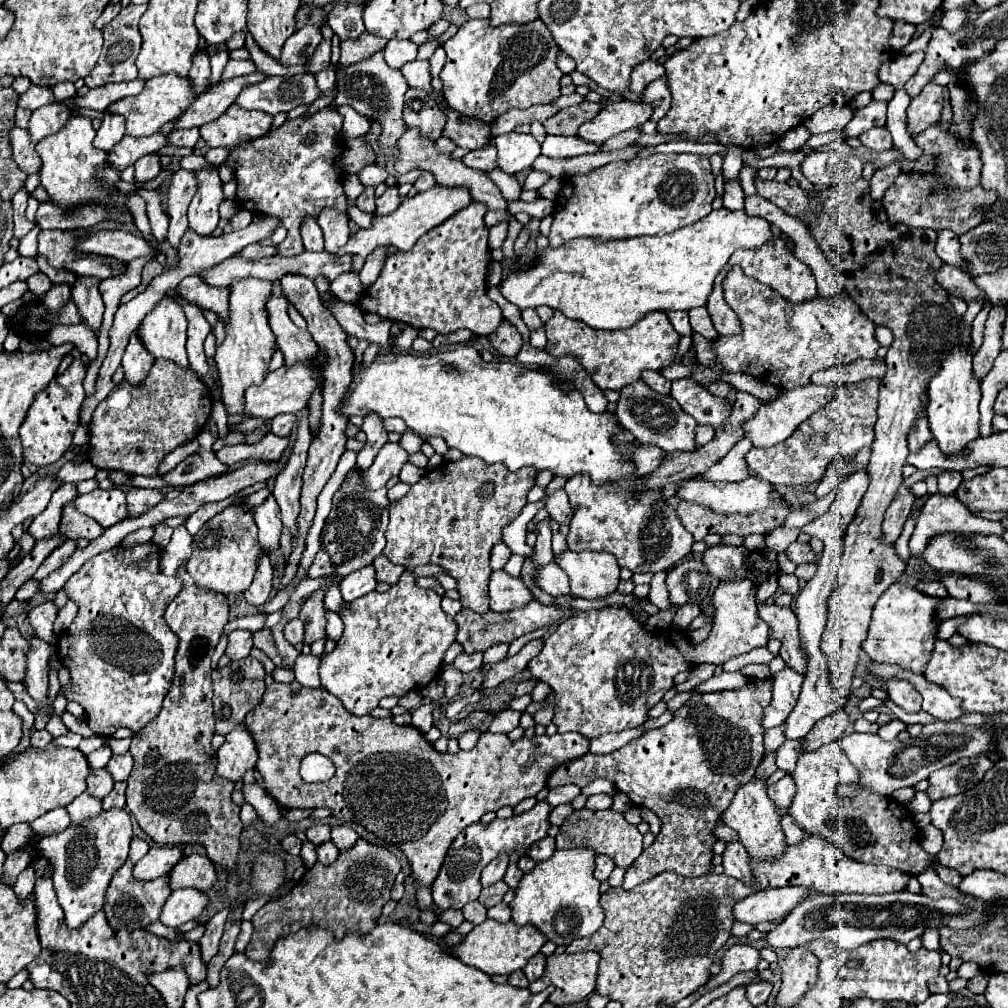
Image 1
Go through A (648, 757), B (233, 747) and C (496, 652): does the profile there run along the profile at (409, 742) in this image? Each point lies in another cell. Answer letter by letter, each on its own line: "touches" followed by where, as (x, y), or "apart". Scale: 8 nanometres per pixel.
A: touches (565, 764)
B: touches (253, 741)
C: apart

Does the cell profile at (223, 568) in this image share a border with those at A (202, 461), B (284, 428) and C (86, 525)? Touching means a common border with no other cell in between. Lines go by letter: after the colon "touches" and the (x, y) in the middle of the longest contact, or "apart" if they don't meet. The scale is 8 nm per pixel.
A: apart
B: apart
C: apart

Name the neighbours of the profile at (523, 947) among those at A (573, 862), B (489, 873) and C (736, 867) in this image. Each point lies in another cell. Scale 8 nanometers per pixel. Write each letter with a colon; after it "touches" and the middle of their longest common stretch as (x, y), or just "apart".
A: touches (531, 925)
B: apart
C: apart

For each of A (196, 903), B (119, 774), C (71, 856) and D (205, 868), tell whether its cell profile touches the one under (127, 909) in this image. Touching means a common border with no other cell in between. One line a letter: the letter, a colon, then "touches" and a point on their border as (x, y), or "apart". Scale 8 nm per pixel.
A: touches (163, 905)
B: apart
C: touches (109, 885)
D: touches (169, 882)

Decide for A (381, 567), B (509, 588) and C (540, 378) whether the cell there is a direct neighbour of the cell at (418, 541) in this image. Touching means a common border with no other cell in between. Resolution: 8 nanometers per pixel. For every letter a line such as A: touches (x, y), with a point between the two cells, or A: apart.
A: touches (392, 561)
B: touches (488, 591)
C: touches (502, 464)

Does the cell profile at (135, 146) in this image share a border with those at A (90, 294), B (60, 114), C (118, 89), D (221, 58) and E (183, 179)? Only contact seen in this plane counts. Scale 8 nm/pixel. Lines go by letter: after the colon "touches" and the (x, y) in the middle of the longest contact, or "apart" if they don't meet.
A: apart
B: apart
C: apart
D: apart
E: apart

